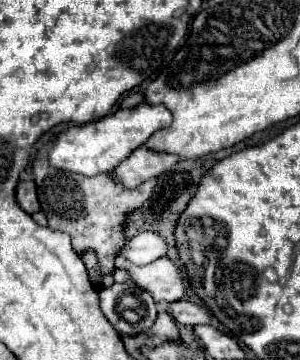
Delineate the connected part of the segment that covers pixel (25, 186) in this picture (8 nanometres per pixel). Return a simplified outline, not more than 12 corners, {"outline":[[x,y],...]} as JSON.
{"outline":[[21,181],[17,203],[29,215],[39,211],[35,181]]}

